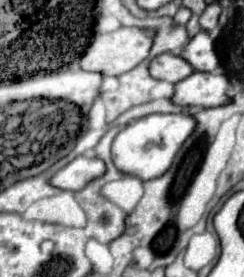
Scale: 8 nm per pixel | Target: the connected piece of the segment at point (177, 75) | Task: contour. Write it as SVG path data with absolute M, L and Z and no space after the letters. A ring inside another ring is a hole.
M160 54L150 64L150 74L154 78L166 80L172 84L188 78L192 72L194 72L194 68L182 56L176 56L176 54Z

